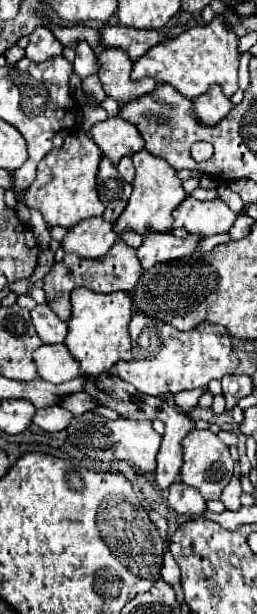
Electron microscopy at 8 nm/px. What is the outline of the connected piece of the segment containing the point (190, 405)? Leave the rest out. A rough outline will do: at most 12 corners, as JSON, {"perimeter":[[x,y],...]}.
{"perimeter":[[204,387],[175,393],[175,403],[185,412],[195,408]]}

